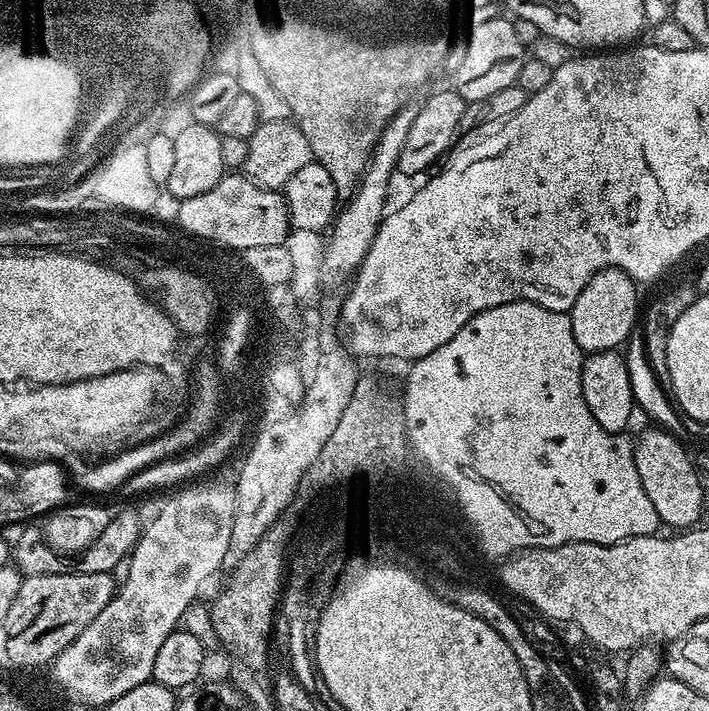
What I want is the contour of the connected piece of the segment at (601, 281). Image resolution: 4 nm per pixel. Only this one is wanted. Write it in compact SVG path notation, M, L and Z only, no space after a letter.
M620 268L602 270L594 274L590 282L586 282L582 294L578 294L578 302L574 302L570 313L574 342L578 342L581 353L610 352L626 345L638 324L636 291L636 281L631 280Z

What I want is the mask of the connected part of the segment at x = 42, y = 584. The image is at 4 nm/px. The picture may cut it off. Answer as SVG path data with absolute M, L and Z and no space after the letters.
M71 570L50 575L27 576L18 590L16 598L13 600L10 610L8 610L6 625L14 635L22 638L24 642L10 642L10 656L16 662L37 662L40 667L53 663L60 656L62 649L69 644L73 638L77 637L82 630L94 622L98 614L105 609L118 589L117 581L114 580L113 573L99 572L98 574L86 574L73 572Z

